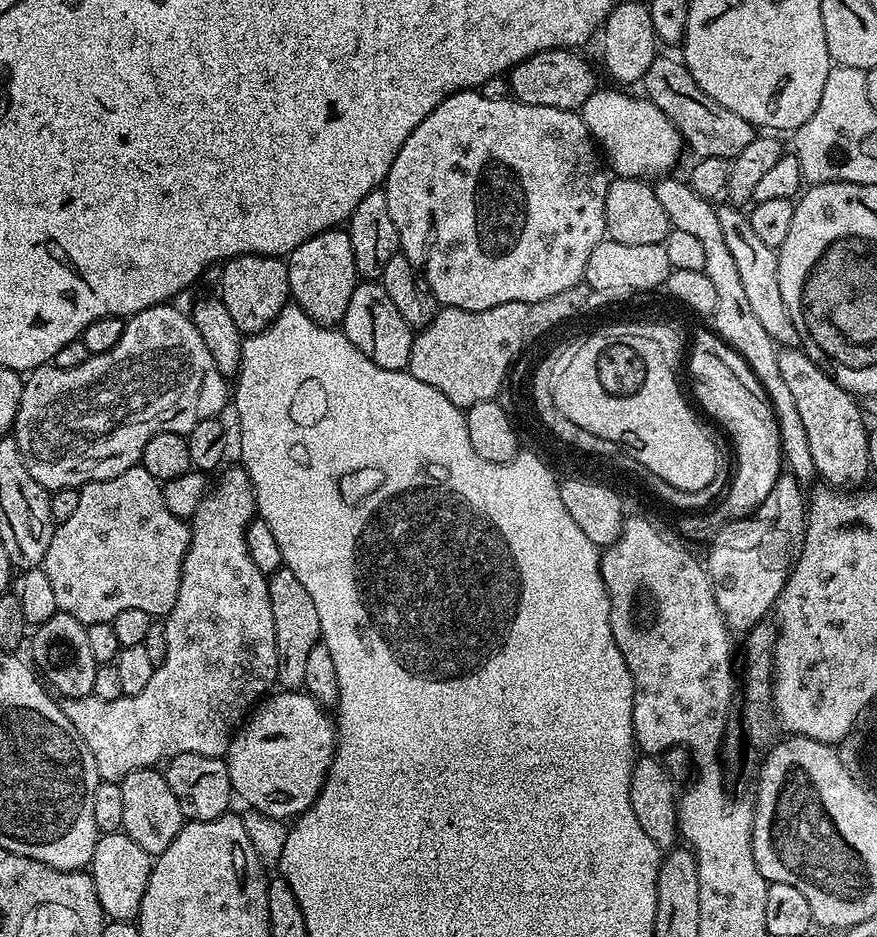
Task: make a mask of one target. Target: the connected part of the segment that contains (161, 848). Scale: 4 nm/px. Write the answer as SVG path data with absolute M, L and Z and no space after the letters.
M155 767L139 768L126 778L119 781L122 790L122 831L142 850L146 850L149 856L155 858L161 856L174 842L174 838L180 832L186 823L186 818L178 806L178 798L174 798L174 790L170 790L170 782L163 771Z

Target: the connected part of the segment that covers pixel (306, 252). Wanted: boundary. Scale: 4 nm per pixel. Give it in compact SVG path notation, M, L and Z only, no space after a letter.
M343 227L328 228L314 234L302 246L286 257L288 266L288 291L291 299L307 316L324 328L343 325L350 294L354 294L358 277L354 266L354 250Z

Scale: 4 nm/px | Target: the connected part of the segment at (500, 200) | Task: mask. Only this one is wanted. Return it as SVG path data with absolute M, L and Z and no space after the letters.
M480 90L456 92L445 98L430 115L422 118L422 122L414 126L410 138L402 142L402 150L398 150L382 185L386 206L390 206L390 218L394 218L394 226L398 230L399 251L412 264L419 265L420 260L424 260L422 271L426 282L437 305L445 308L490 310L490 306L502 306L502 302L530 305L542 298L550 298L550 294L562 294L562 290L570 290L570 286L583 281L586 261L594 251L594 246L606 238L606 190L610 176L583 118L575 111L567 112L554 106L530 106L515 98L495 100L482 93Z

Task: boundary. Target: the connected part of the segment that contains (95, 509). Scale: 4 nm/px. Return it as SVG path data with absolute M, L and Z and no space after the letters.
M137 466L118 474L118 478L90 482L80 489L74 514L55 525L42 567L46 578L50 578L59 611L78 618L86 626L98 622L110 624L122 610L146 610L154 618L164 618L178 598L182 562L191 537L191 527L181 517L170 514L164 505L161 481Z

